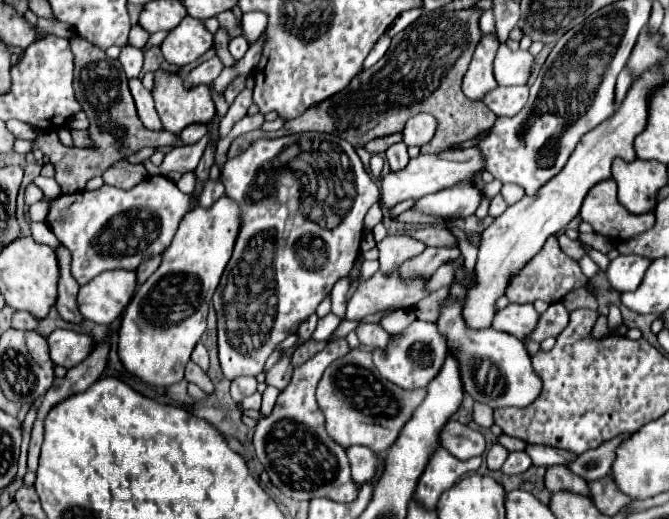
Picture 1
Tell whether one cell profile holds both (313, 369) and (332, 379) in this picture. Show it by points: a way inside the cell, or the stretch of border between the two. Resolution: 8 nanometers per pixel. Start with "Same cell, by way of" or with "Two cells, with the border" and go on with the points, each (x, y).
Two cells, with the border (352, 350), (342, 358), (335, 360), (325, 370), (316, 389), (316, 399), (319, 408), (324, 414), (324, 427), (337, 444), (346, 448), (348, 457)

